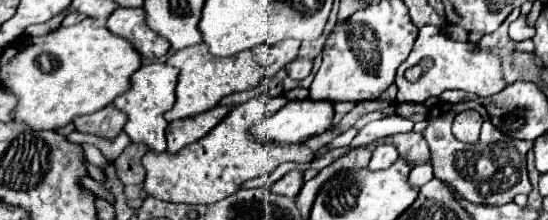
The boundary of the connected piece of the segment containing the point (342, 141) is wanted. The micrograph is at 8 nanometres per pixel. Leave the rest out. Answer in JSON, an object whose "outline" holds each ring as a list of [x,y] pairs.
{"outline":[[[353,127],[353,129],[341,133],[339,137],[335,137],[335,139],[329,143],[329,147],[347,147],[347,145],[351,145],[351,141],[357,137],[357,133],[359,133],[359,131]]]}

